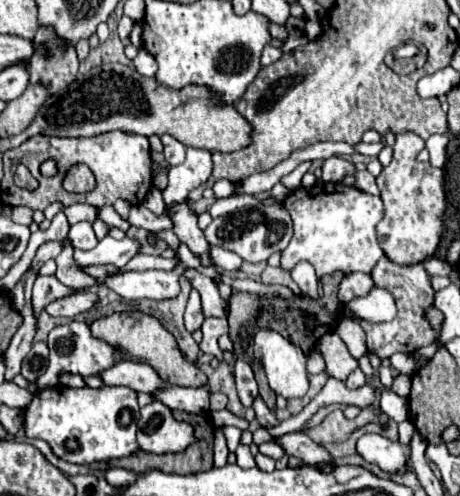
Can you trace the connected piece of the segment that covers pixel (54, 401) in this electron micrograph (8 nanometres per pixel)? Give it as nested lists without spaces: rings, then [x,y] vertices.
[[[54,386],[46,390],[36,390],[32,402],[24,408],[24,432],[28,438],[40,438],[50,444],[52,452],[66,462],[72,464],[90,464],[110,458],[124,458],[138,450],[138,444],[134,440],[136,434],[136,422],[140,420],[138,414],[138,402],[136,392],[126,386],[104,386],[98,390],[92,390],[88,386],[76,390],[68,386]]]

